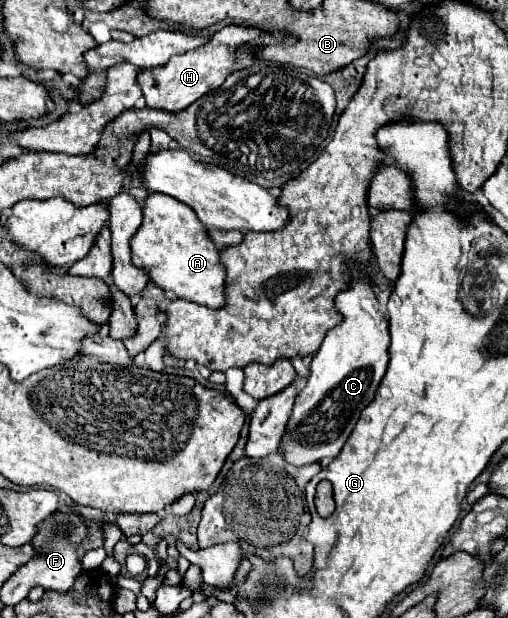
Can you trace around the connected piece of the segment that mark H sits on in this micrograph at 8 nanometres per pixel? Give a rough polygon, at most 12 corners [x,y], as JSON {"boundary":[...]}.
{"boundary":[[226,25],[208,45],[140,69],[146,105],[180,113],[232,73],[262,31]]}

